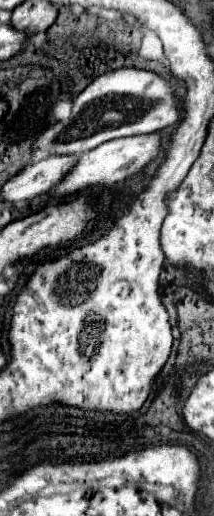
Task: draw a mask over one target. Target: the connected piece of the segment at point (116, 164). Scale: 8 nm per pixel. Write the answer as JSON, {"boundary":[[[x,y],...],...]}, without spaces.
{"boundary":[[[156,132],[132,136],[132,138],[118,138],[118,140],[112,140],[106,144],[100,144],[98,148],[78,156],[74,168],[70,172],[66,172],[62,182],[58,182],[46,196],[48,198],[62,198],[62,196],[78,194],[82,190],[94,188],[94,186],[112,186],[112,184],[122,182],[124,178],[136,174],[142,166],[146,166],[150,160],[154,160],[160,152],[162,152],[160,134],[156,134]]]}

